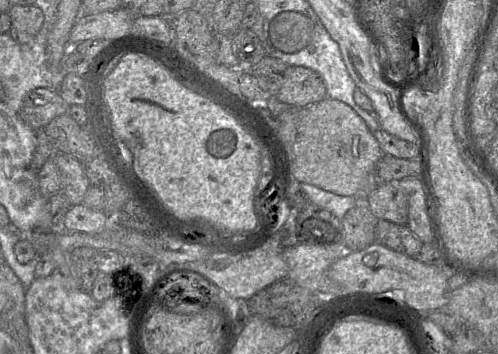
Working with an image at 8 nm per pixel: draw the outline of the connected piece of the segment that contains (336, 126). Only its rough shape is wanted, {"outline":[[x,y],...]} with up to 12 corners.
{"outline":[[325,98],[299,110],[292,177],[358,196],[383,157],[365,121]]}

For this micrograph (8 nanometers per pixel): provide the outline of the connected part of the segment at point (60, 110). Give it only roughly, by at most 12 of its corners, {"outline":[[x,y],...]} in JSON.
{"outline":[[37,88],[18,115],[36,131],[69,106],[58,90]]}

